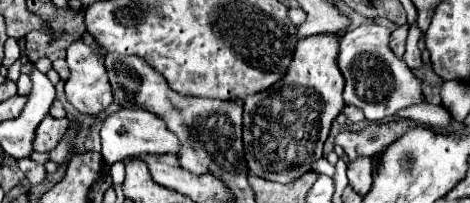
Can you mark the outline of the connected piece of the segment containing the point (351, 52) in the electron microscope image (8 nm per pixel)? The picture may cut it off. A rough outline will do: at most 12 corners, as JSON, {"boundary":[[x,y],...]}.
{"boundary":[[376,23],[340,37],[344,101],[368,121],[424,101]]}

